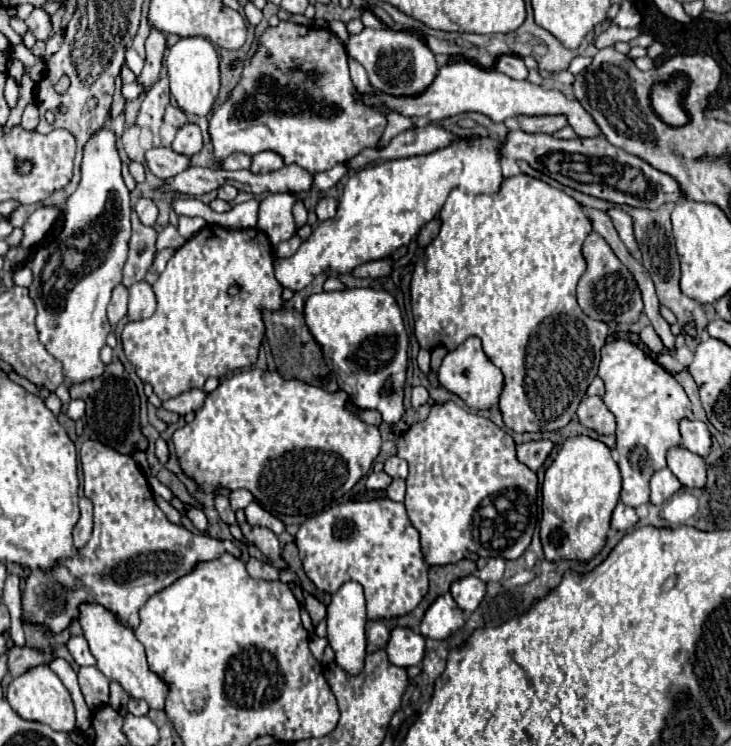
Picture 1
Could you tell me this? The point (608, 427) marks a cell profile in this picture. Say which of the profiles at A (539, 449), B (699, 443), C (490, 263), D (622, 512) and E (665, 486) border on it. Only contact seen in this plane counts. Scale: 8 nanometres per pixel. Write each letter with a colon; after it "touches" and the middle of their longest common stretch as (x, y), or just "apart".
A: apart
B: apart
C: touches (579, 403)
D: apart
E: apart

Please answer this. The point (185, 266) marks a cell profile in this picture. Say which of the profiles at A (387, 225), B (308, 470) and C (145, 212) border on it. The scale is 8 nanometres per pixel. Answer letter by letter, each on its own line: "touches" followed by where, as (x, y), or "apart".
A: touches (275, 275)
B: touches (236, 371)
C: apart

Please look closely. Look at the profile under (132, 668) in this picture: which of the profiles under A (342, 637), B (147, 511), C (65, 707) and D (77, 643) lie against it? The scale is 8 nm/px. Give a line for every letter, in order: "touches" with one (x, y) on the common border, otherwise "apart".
A: apart
B: touches (105, 610)
C: apart
D: touches (90, 649)

